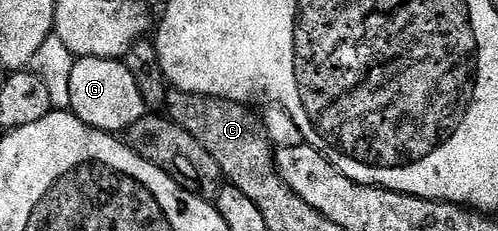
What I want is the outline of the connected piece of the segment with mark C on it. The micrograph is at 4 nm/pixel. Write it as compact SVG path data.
M175 88L169 89L165 105L169 117L184 130L194 136L194 140L213 157L221 175L236 186L244 196L252 200L252 194L264 194L264 198L253 198L254 204L263 214L260 202L272 202L276 186L285 190L287 185L276 170L275 155L271 142L264 131L263 123L245 103L228 101L225 98L192 95Z

